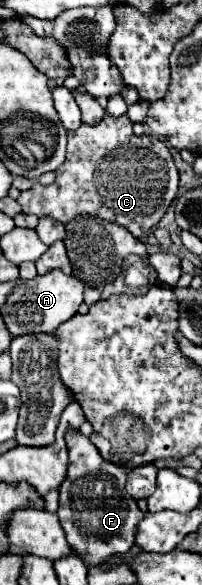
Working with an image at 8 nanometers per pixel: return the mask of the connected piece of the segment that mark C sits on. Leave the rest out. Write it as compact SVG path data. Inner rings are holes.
M106 114L94 126L82 124L78 130L68 132L68 156L62 168L56 170L56 180L48 186L36 182L30 190L20 192L18 204L26 214L36 214L38 218L52 216L62 224L82 214L98 216L142 238L166 214L176 192L178 170L168 146L156 136L136 136L126 114L118 118ZM114 154L124 156L126 166Z

